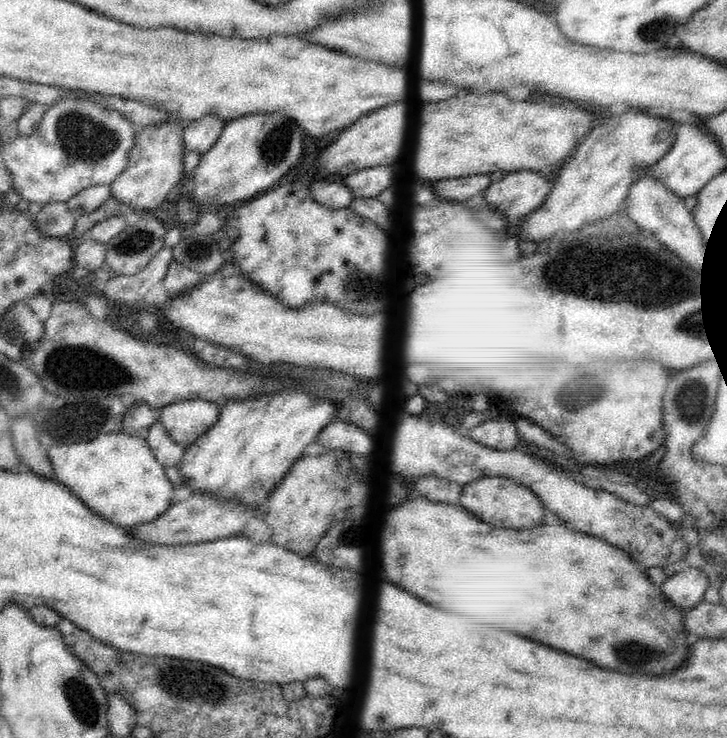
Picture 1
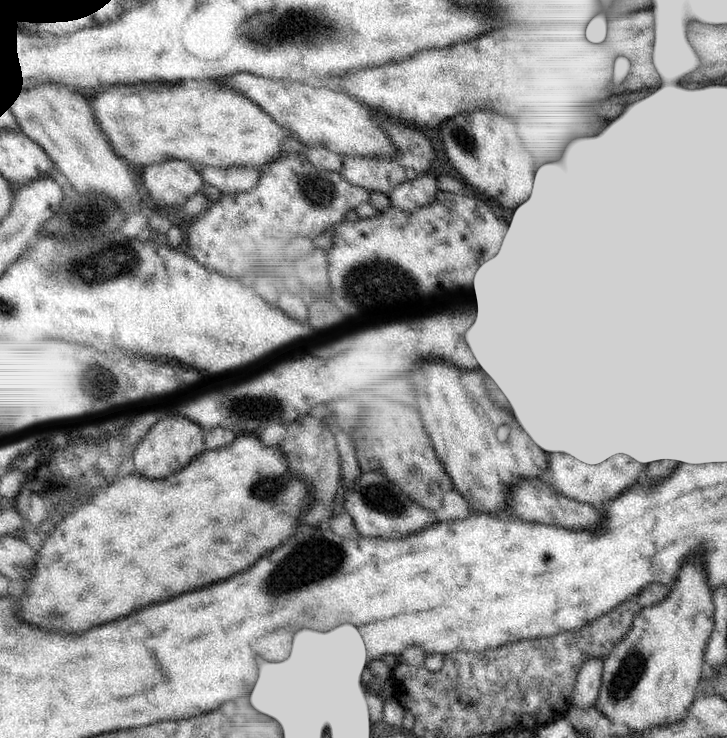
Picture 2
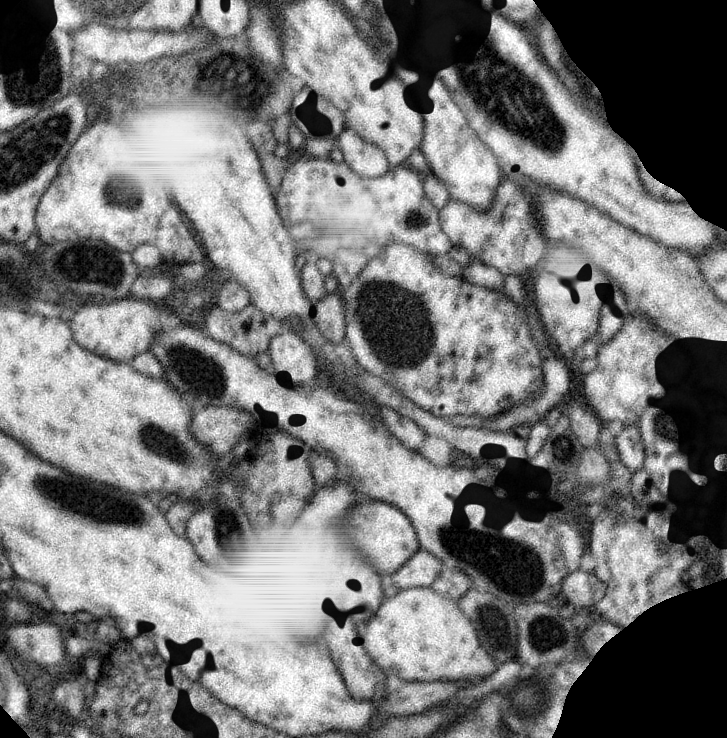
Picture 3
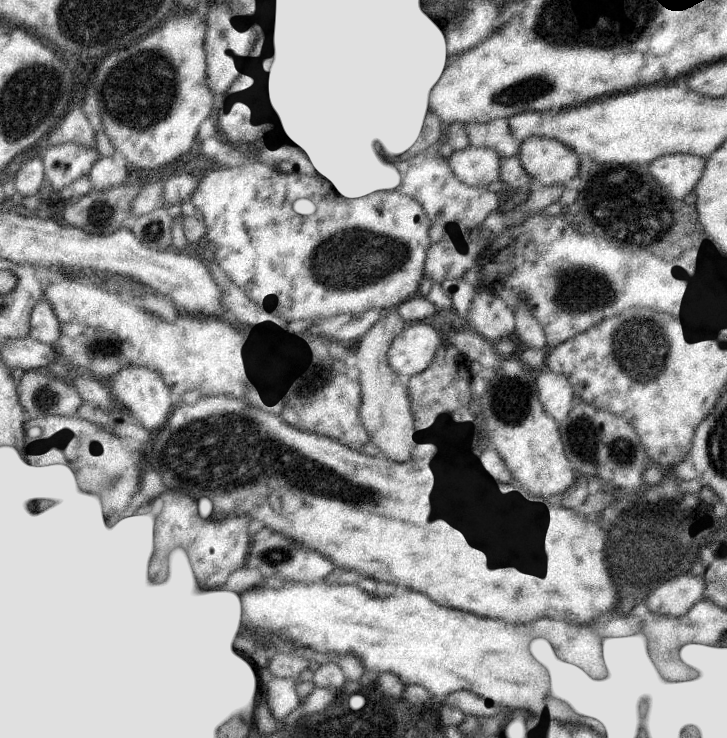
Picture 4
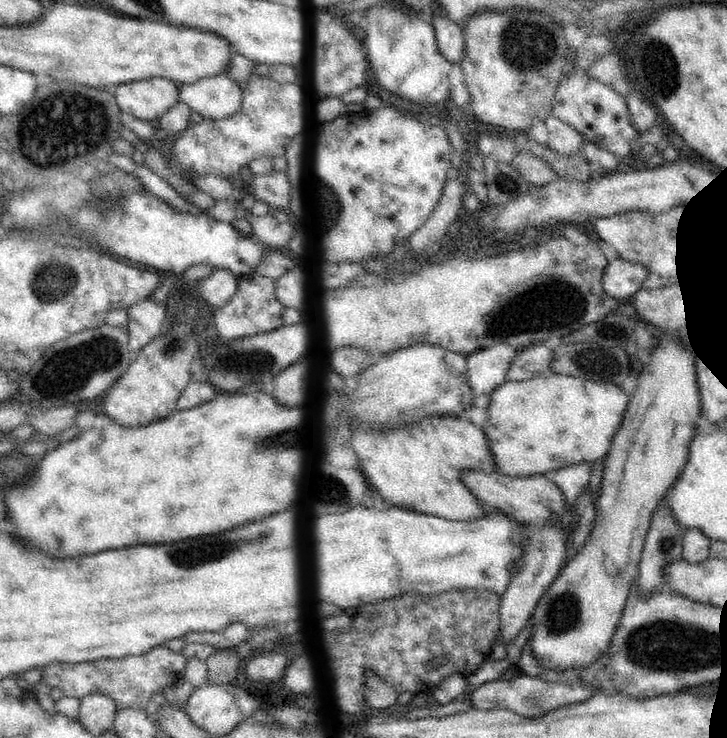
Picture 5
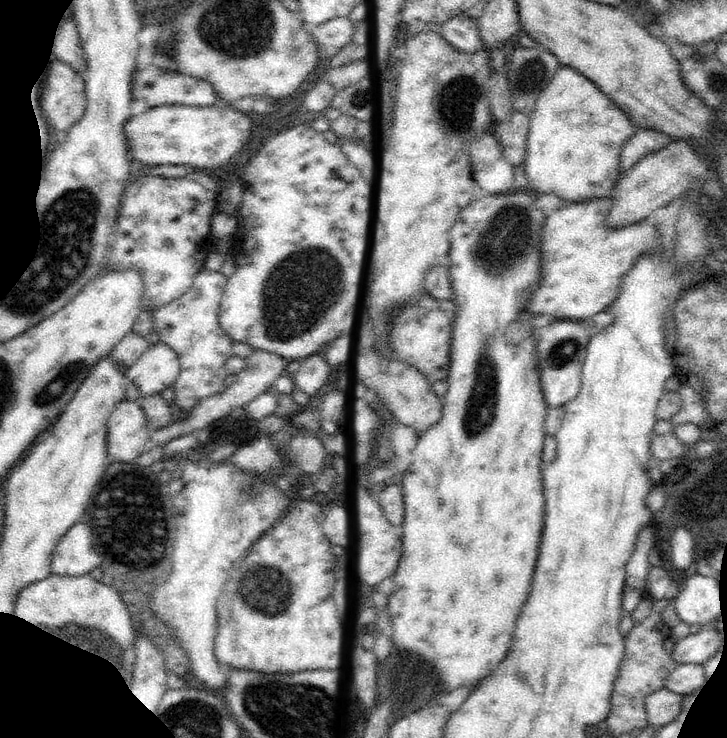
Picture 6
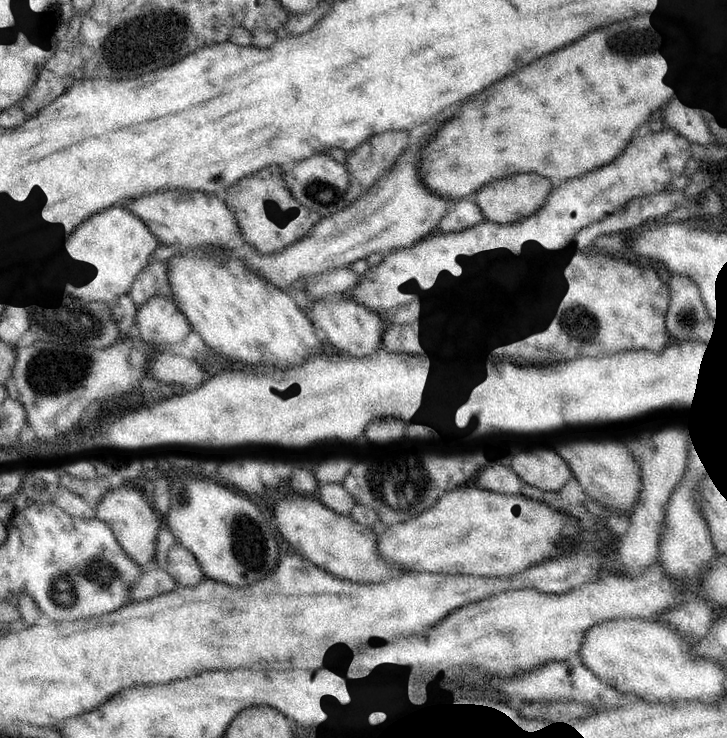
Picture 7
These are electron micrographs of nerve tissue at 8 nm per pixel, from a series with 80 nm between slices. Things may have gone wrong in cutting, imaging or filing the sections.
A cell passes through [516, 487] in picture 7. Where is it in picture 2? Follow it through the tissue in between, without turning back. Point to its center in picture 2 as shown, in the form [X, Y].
[236, 180]

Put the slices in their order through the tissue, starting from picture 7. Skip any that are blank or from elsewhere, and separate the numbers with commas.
7, 1, 2, 3, 5, 6, 4

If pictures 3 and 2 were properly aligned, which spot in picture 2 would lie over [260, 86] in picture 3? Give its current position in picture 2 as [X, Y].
[115, 202]

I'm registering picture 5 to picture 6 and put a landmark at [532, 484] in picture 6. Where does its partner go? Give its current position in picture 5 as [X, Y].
[274, 509]

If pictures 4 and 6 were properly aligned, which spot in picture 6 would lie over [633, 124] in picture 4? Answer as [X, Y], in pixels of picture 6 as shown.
[53, 488]

